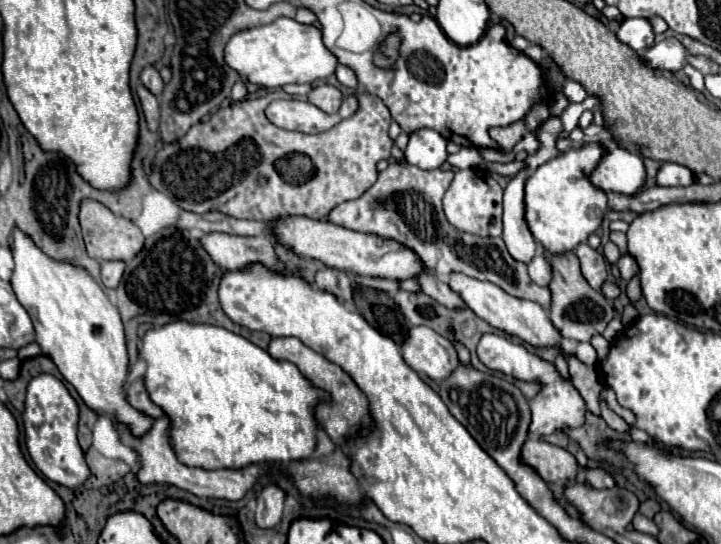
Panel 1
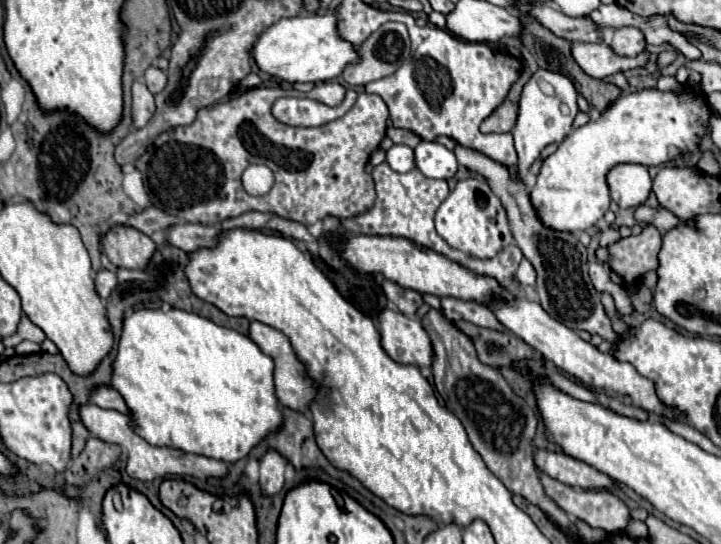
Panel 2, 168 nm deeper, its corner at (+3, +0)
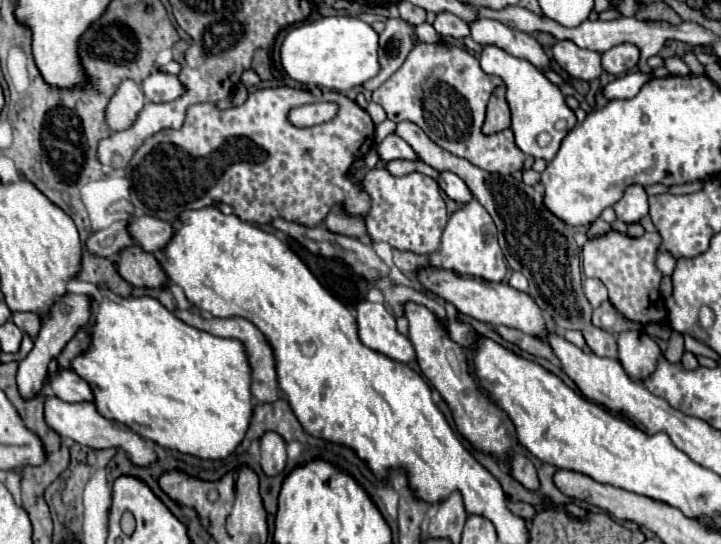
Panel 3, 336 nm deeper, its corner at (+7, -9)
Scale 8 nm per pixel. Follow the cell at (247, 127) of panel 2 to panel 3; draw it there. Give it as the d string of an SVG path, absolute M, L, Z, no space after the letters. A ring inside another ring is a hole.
M283 86L283 88L267 88L267 90L251 92L249 98L241 106L233 106L233 108L227 108L227 110L217 110L213 104L195 104L187 110L187 118L185 118L185 124L181 126L181 130L161 130L161 132L157 132L149 140L145 140L145 144L131 158L131 166L127 166L127 178L131 182L131 202L135 206L135 216L153 216L153 218L161 218L165 222L177 222L181 212L201 210L205 206L215 206L225 214L235 214L237 218L241 218L243 222L249 222L249 224L269 224L269 220L273 220L273 218L285 218L289 222L297 222L297 224L303 224L303 226L319 226L323 222L323 218L333 210L333 204L341 206L347 216L365 218L367 212L369 212L369 206L371 206L371 198L363 190L363 186L349 174L349 170L351 170L353 162L359 156L365 156L371 150L373 144L375 144L375 124L373 124L371 116L361 106L357 106L353 100L341 96L339 92L325 92L321 98L315 98L307 90L295 90L295 88ZM317 100L337 102L341 112L333 120L329 120L325 124L319 124L319 126L311 126L311 128L295 128L287 122L287 112L297 102L317 102Z

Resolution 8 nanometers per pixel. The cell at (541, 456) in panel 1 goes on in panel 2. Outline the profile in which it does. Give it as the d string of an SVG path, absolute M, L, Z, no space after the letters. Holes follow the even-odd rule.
M539 449L537 455L535 455L535 465L539 471L543 473L549 473L549 477L569 485L569 487L575 487L575 489L609 489L613 491L617 487L617 483L593 469L591 465L579 461L579 459L573 459L565 453L553 453L553 451L547 451L547 449Z

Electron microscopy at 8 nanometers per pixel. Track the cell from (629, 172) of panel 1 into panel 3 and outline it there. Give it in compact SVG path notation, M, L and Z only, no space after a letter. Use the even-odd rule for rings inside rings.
M633 184L625 188L623 198L613 206L617 218L625 224L635 224L647 214L647 192L641 184Z

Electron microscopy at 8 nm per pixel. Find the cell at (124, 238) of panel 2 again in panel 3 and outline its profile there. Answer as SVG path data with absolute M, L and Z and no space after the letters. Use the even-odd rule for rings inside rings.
M127 246L119 252L117 272L131 286L159 288L165 284L165 272L153 254L141 250L141 246Z

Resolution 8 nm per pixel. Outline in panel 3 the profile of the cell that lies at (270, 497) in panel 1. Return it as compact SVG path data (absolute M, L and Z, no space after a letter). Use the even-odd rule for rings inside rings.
M267 432L261 438L261 460L259 460L261 470L267 476L277 476L283 472L285 460L287 460L287 454L285 454L283 438L275 432Z

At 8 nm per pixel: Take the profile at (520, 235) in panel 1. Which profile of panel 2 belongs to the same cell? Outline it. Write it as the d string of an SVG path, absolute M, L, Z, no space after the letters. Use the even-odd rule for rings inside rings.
M535 69L531 79L523 85L523 91L519 97L517 123L511 131L515 137L515 149L519 155L519 177L521 179L527 177L529 165L539 157L539 153L547 145L561 143L573 131L573 119L579 111L575 99L577 99L577 91L575 91L571 79L567 79L561 73Z

